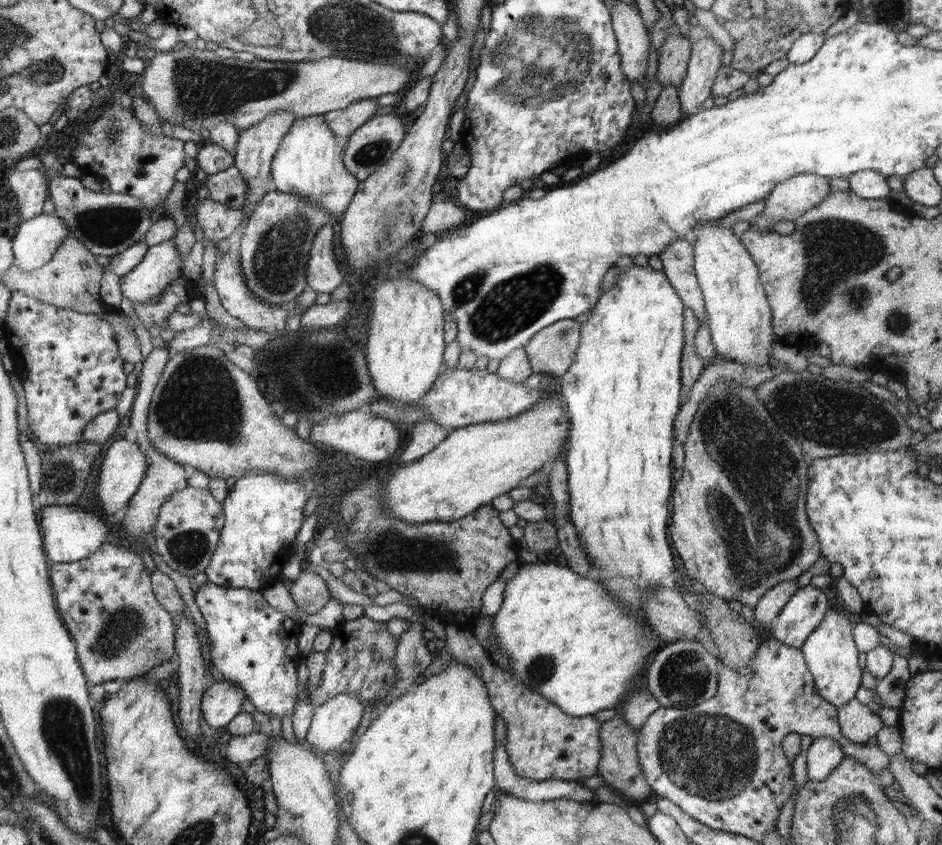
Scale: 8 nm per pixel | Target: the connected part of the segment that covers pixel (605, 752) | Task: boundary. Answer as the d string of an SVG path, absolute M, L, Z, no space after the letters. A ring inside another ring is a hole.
M618 716L604 721L599 728L601 757L597 766L597 775L602 776L610 788L634 798L640 805L652 796L651 786L644 778L637 751L638 734Z

